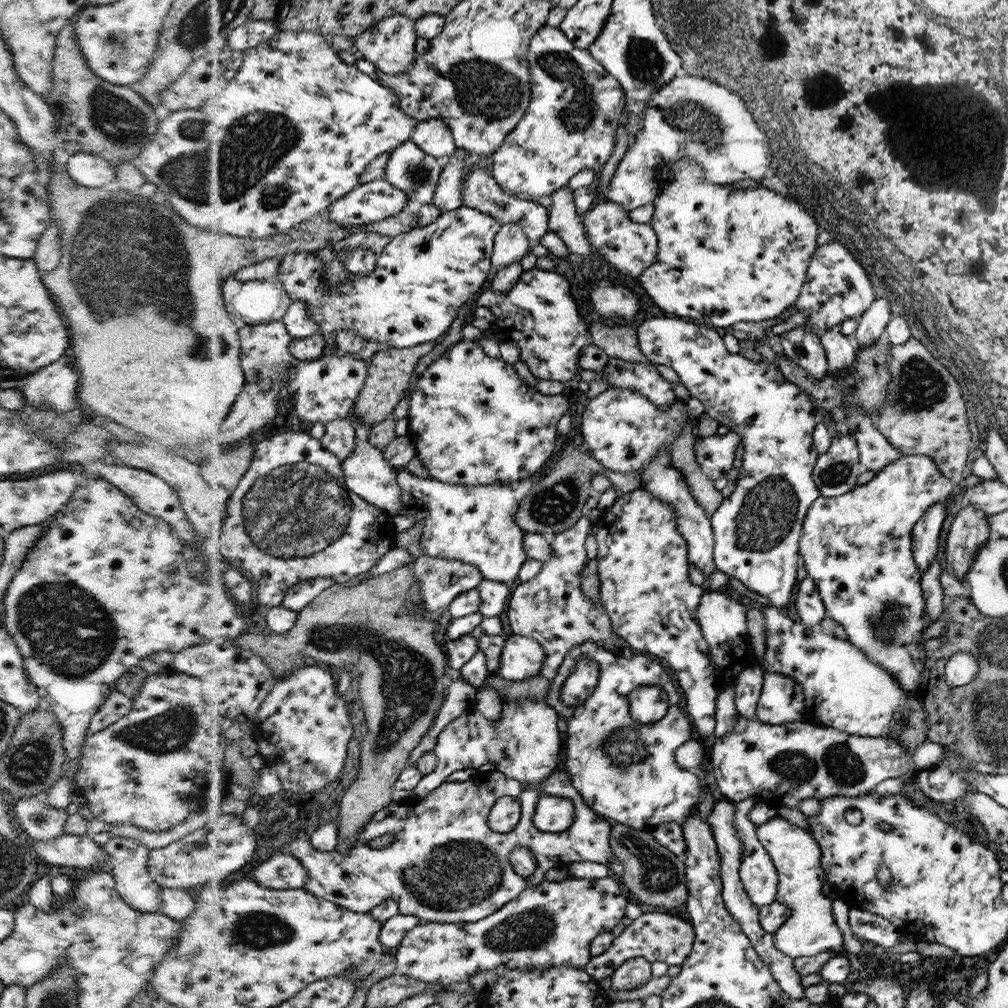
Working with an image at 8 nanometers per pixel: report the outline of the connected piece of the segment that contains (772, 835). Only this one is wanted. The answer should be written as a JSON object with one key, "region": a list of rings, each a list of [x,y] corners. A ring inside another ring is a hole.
{"region":[[[776,815],[758,829],[756,838],[771,856],[778,873],[777,900],[788,906],[790,916],[773,934],[776,948],[790,958],[814,956],[844,950],[842,933],[832,915],[832,901],[825,892],[825,870],[821,868],[821,848],[803,828]]]}

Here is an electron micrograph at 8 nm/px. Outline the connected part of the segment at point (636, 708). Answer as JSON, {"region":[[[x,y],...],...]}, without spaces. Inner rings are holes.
{"region":[[[640,686],[629,695],[629,705],[639,723],[656,723],[669,710],[669,696],[658,686]]]}

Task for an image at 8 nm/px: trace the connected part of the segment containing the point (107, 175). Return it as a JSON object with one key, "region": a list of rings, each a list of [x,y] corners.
{"region":[[[76,152],[65,156],[65,168],[74,182],[90,188],[101,187],[116,178],[112,163],[95,153]]]}

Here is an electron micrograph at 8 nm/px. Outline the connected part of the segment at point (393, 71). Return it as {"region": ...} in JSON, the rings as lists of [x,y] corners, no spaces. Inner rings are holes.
{"region":[[[405,14],[386,17],[386,20],[379,22],[364,34],[355,39],[355,50],[360,50],[364,58],[375,63],[379,70],[390,75],[406,75],[412,71],[414,63],[420,57],[418,52],[417,20]]]}

